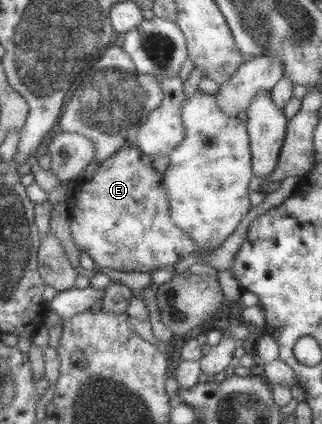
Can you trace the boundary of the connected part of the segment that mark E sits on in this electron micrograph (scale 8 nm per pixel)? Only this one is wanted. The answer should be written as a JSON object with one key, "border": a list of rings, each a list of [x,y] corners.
{"border":[[[137,145],[127,146],[122,148],[112,158],[105,160],[99,164],[95,177],[84,183],[84,187],[66,198],[66,203],[69,207],[70,217],[72,220],[71,232],[74,238],[74,243],[93,260],[95,267],[98,268],[113,268],[123,272],[147,272],[151,273],[153,270],[159,270],[159,268],[165,268],[165,266],[175,266],[179,264],[183,258],[195,254],[192,252],[201,251],[198,244],[182,229],[173,219],[172,210],[170,209],[170,200],[168,192],[163,190],[163,174],[155,168],[153,164],[153,157],[149,154],[145,154]]]}

